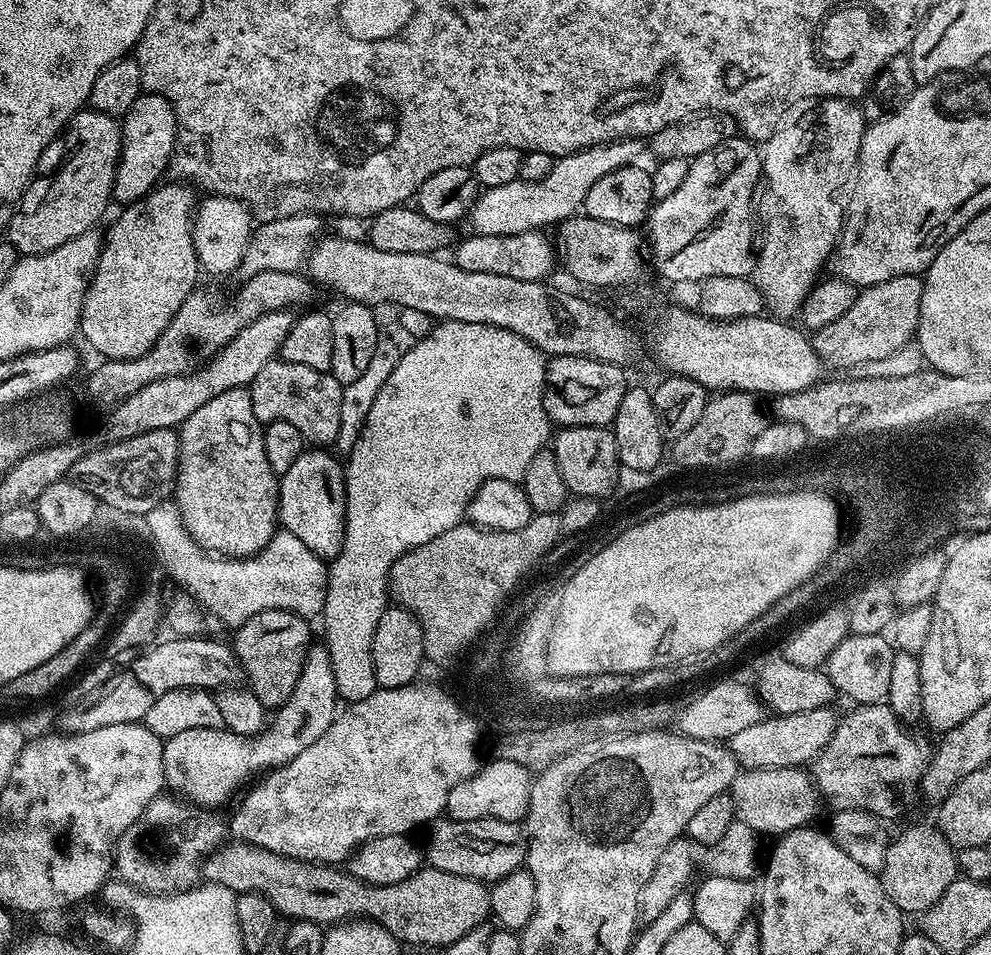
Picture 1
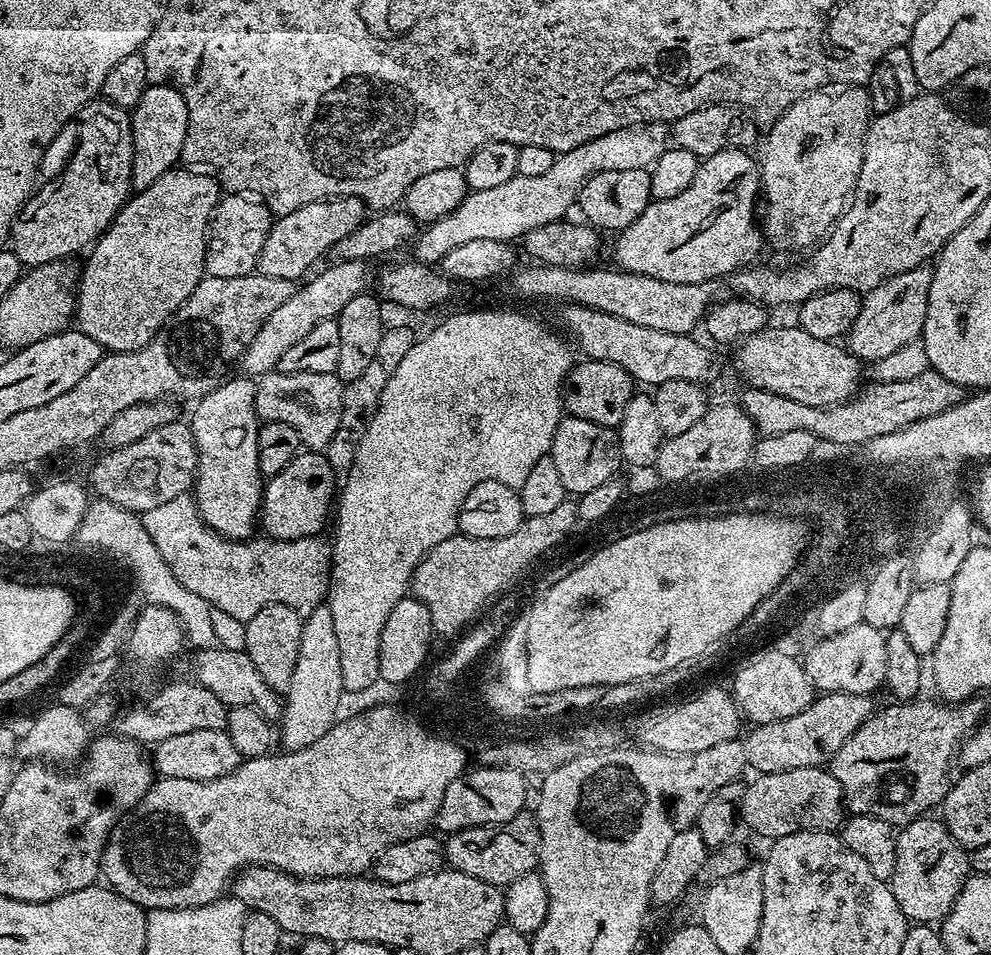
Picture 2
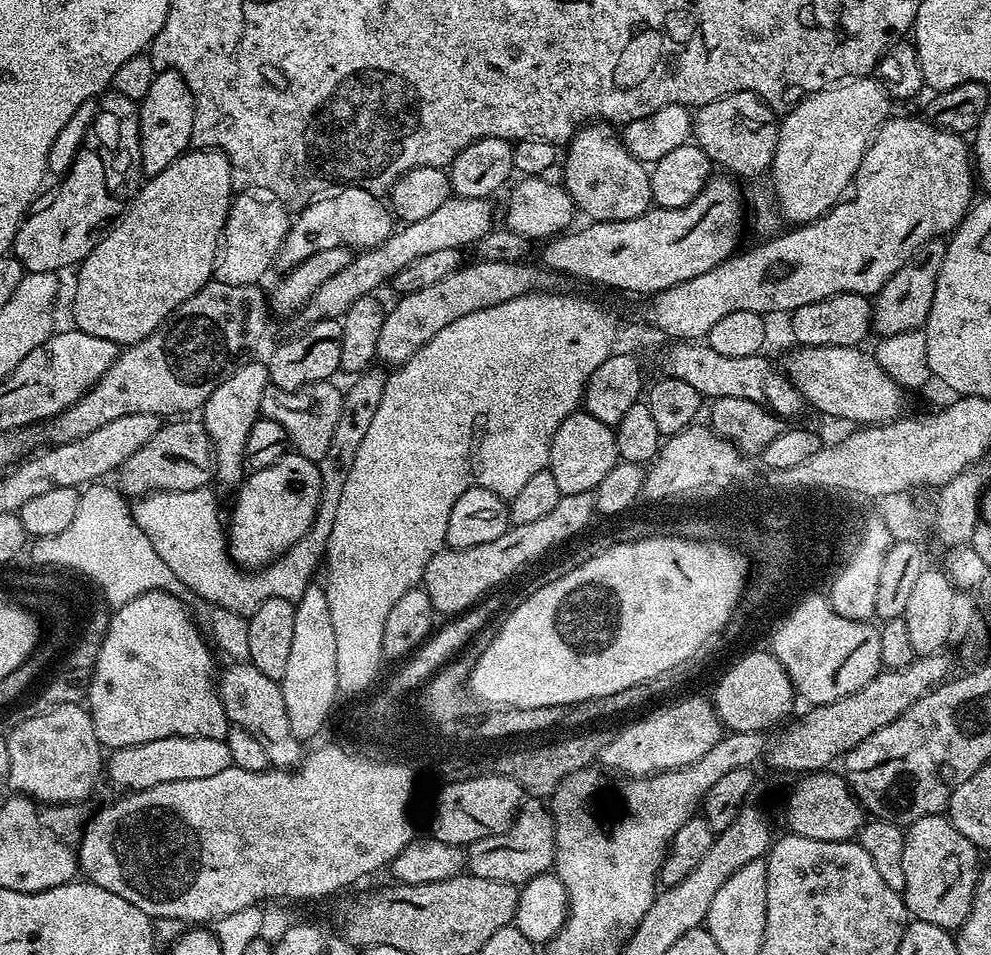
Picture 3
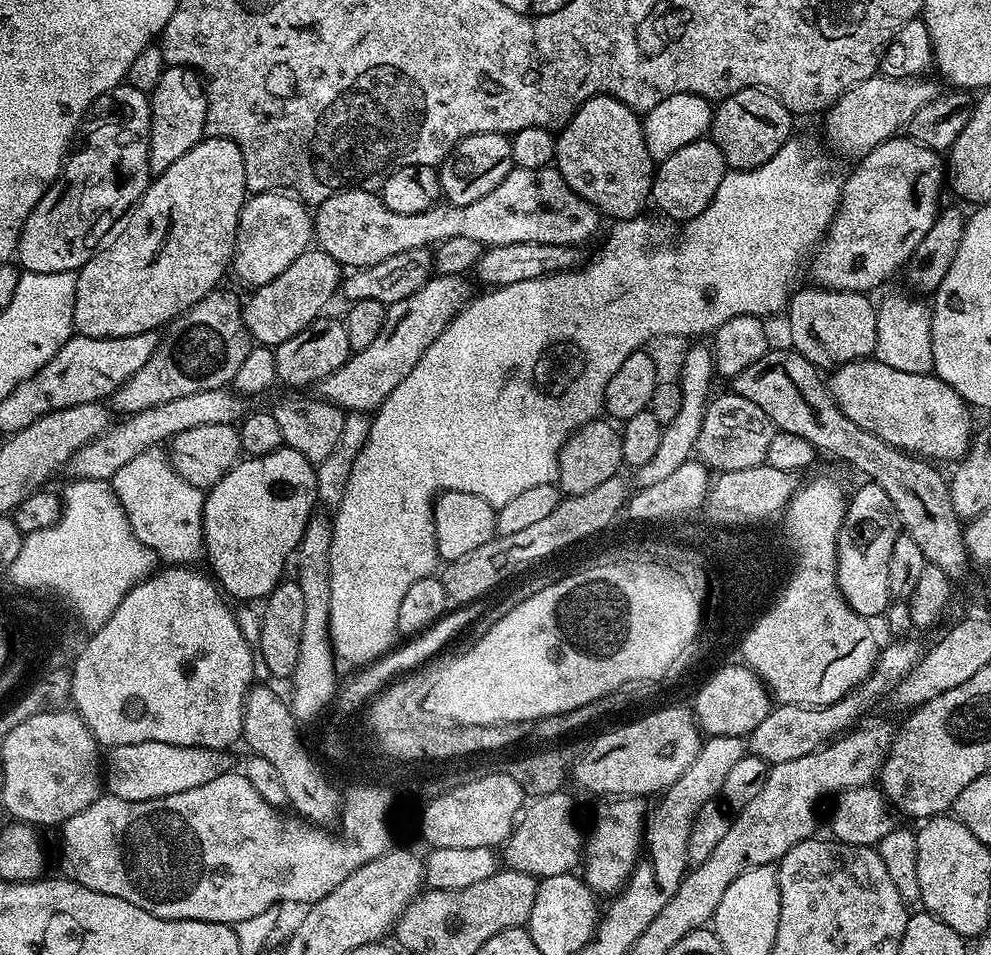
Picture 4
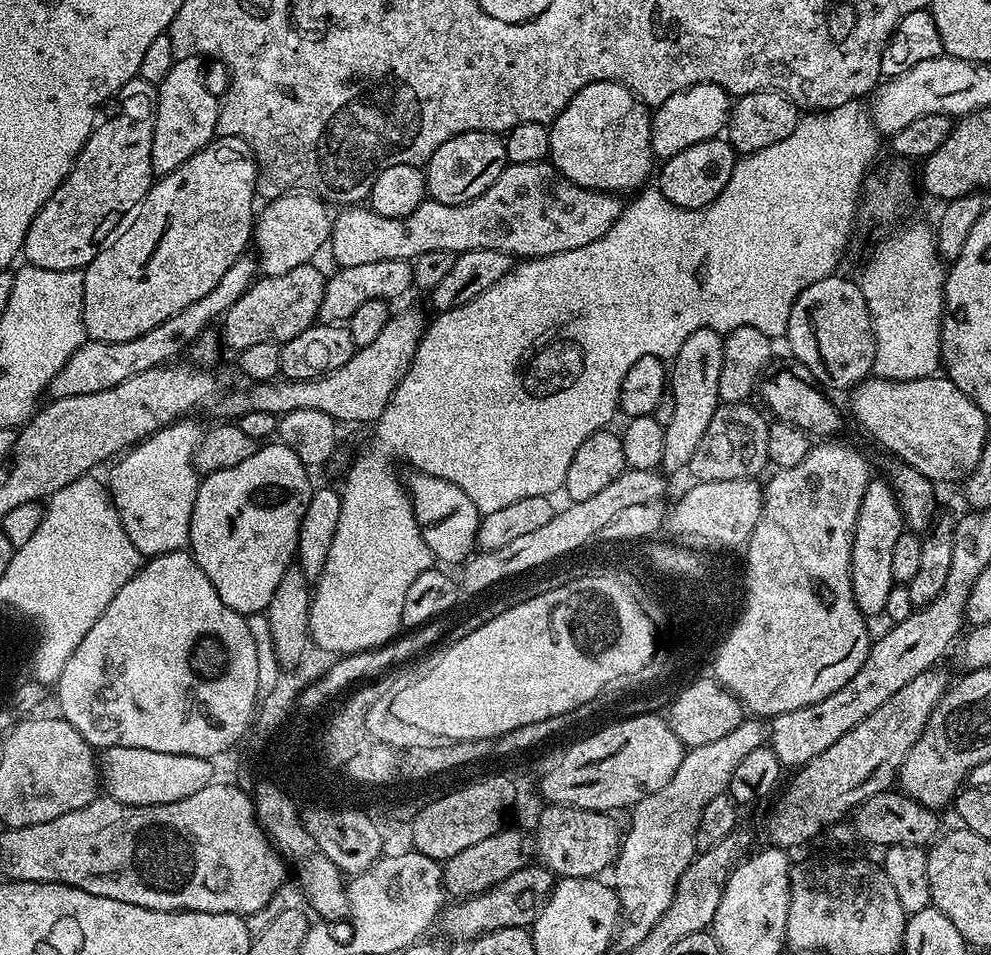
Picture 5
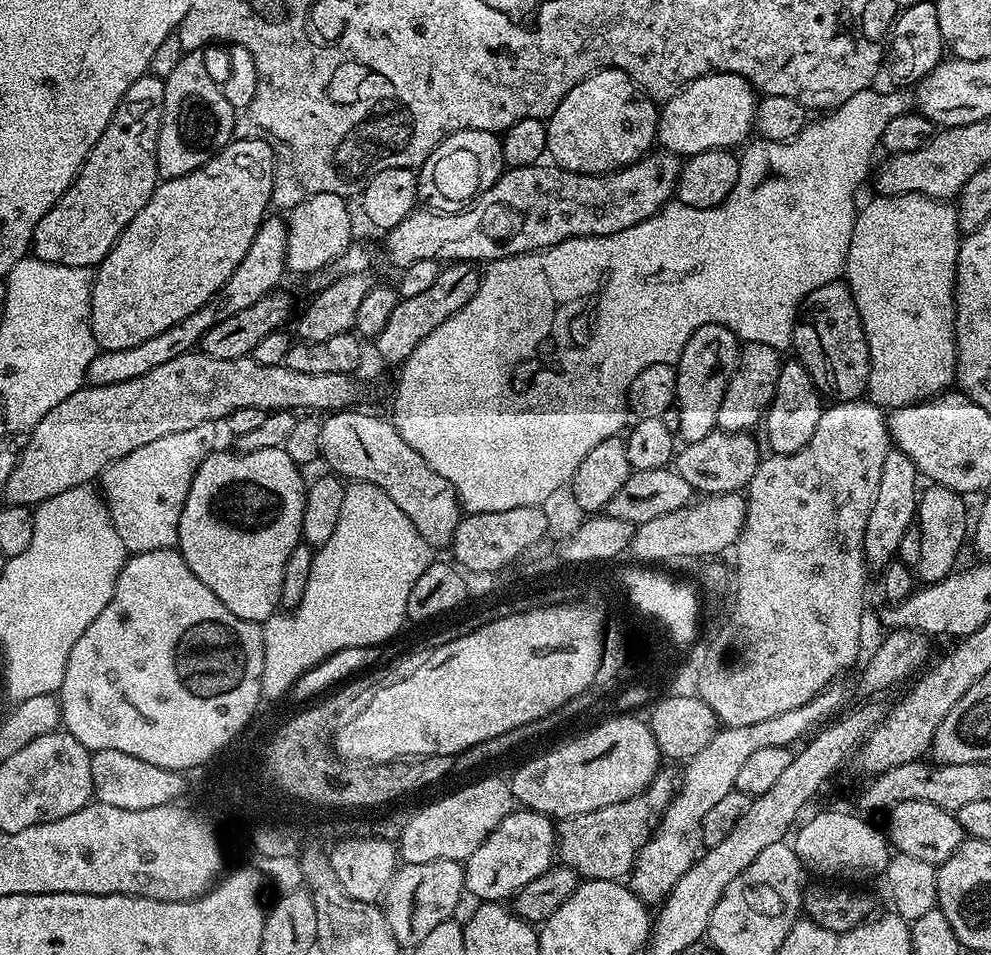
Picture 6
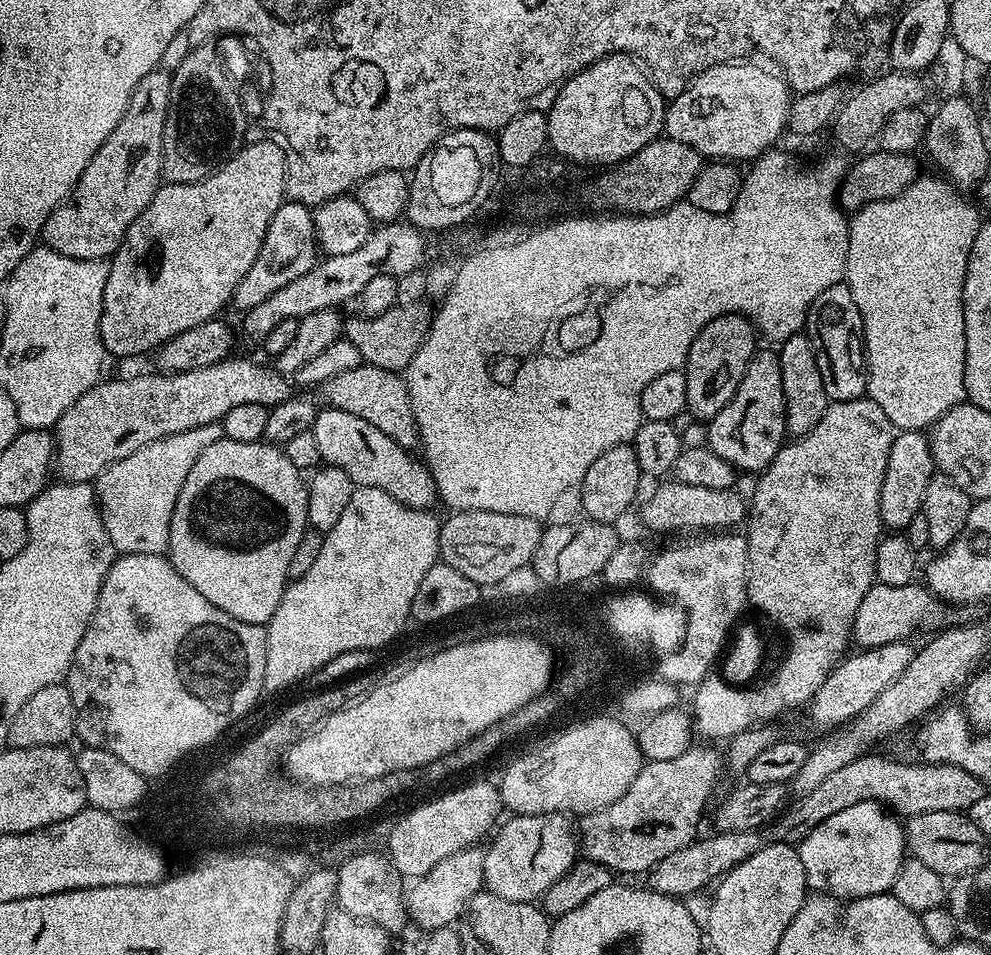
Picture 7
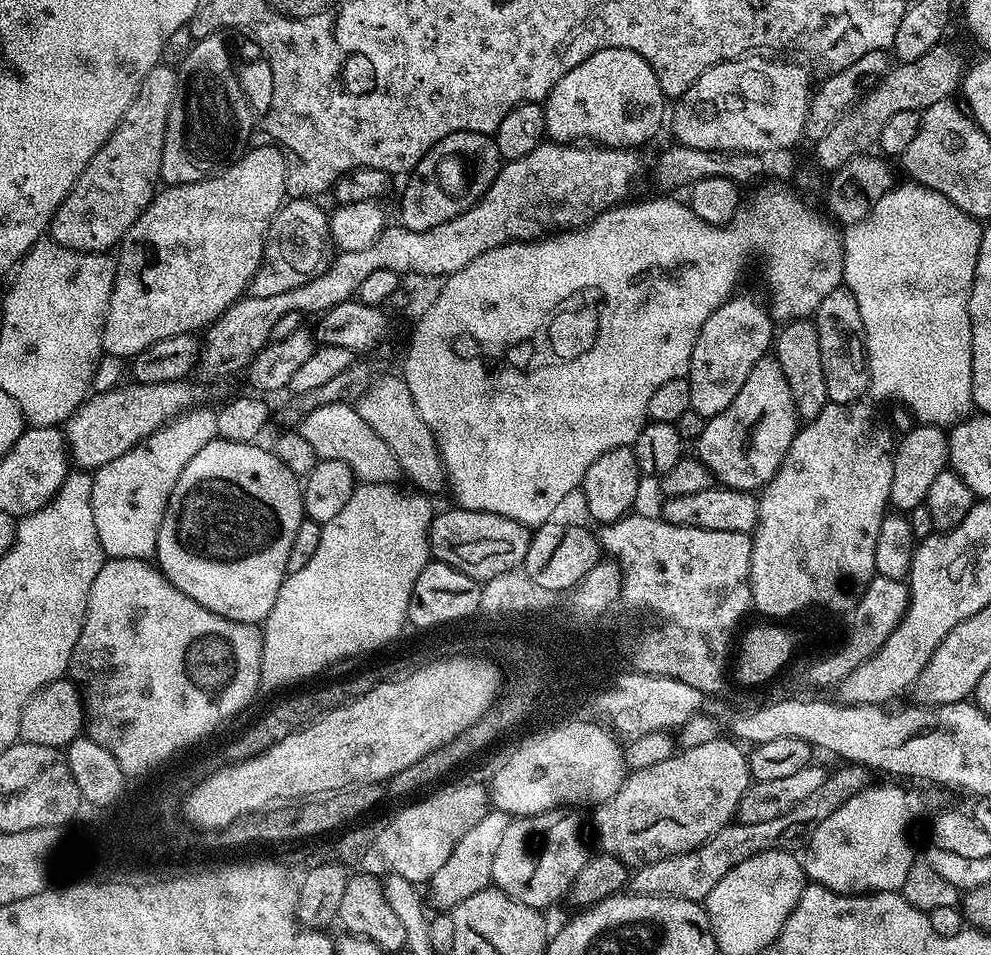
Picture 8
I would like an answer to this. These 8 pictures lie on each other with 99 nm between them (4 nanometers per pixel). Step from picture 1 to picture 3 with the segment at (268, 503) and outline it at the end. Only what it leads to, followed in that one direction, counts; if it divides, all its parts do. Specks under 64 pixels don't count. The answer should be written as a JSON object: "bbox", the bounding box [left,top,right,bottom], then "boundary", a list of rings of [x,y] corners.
{"bbox":[202,363,269,485],"boundary":[[[241,363],[226,382],[210,394],[210,398],[202,405],[202,423],[208,439],[212,442],[212,458],[214,461],[215,483],[239,485],[245,479],[246,468],[244,451],[246,450],[246,434],[250,434],[250,426],[260,416],[260,402],[265,388],[269,387],[268,365]]]}

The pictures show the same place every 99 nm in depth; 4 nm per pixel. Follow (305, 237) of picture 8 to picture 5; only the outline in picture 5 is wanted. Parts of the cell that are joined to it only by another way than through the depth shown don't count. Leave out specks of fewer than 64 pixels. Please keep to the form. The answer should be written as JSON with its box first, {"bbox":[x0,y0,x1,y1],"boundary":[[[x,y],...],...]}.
{"bbox":[46,255,257,400],"boundary":[[[242,255],[234,262],[234,266],[230,266],[230,270],[226,270],[226,274],[222,274],[218,286],[214,286],[214,290],[210,290],[206,298],[198,298],[198,302],[190,302],[186,310],[182,310],[174,318],[166,318],[166,322],[154,326],[154,330],[138,338],[130,338],[130,342],[88,340],[81,348],[74,350],[66,366],[62,366],[58,374],[54,374],[46,389],[47,395],[52,400],[61,400],[74,398],[78,394],[98,394],[102,390],[110,390],[126,382],[126,378],[134,378],[146,370],[175,361],[179,357],[176,355],[183,348],[185,351],[192,341],[211,325],[208,324],[211,320],[219,321],[224,313],[230,310],[230,306],[234,306],[234,302],[238,302],[238,298],[246,294],[246,290],[254,283],[257,276],[257,261],[251,255]]]}

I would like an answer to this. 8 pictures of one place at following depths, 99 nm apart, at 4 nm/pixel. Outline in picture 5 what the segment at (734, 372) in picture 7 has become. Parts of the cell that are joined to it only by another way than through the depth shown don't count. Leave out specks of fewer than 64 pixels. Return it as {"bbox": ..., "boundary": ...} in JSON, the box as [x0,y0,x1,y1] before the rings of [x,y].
{"bbox":[660,328,724,473],"boundary":[[[703,328],[694,330],[694,334],[690,334],[690,338],[682,342],[682,350],[678,350],[678,354],[671,361],[670,395],[674,398],[674,418],[664,429],[660,468],[665,473],[683,473],[687,469],[690,458],[694,458],[694,451],[702,442],[702,434],[706,434],[706,426],[710,426],[710,418],[714,418],[722,403],[718,378],[722,378],[723,353],[724,336],[709,328]]]}

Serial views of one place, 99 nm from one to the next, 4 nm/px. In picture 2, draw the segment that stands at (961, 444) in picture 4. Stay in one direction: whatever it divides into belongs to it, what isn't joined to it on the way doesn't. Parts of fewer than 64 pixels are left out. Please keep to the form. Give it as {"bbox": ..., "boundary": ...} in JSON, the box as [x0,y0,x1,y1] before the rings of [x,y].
{"bbox":[735,326,862,408],"boundary":[[[769,326],[741,340],[735,352],[736,368],[748,379],[751,387],[794,398],[794,402],[802,402],[806,406],[830,408],[833,404],[842,404],[852,399],[862,384],[861,361],[847,347],[830,340],[813,338],[799,326]]]}

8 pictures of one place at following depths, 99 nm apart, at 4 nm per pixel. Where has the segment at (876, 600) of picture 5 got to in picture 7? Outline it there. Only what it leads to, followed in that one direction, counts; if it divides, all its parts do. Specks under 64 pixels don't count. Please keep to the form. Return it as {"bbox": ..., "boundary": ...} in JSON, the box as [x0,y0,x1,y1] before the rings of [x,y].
{"bbox":[880,431,936,530],"boundary":[[[897,431],[890,446],[890,458],[886,458],[886,478],[882,478],[880,495],[880,523],[888,530],[904,530],[914,516],[921,513],[920,507],[936,472],[928,436],[923,431]]]}

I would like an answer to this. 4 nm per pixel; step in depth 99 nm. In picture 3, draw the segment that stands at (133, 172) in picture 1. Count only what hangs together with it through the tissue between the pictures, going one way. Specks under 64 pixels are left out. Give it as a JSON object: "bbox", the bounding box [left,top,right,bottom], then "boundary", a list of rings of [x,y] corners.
{"bbox":[138,70,194,178],"boundary":[[[171,70],[157,71],[154,82],[150,82],[150,90],[146,90],[146,98],[138,102],[140,110],[140,171],[151,178],[162,174],[166,166],[174,163],[178,157],[189,151],[194,130],[194,98],[190,94],[190,86]]]}

